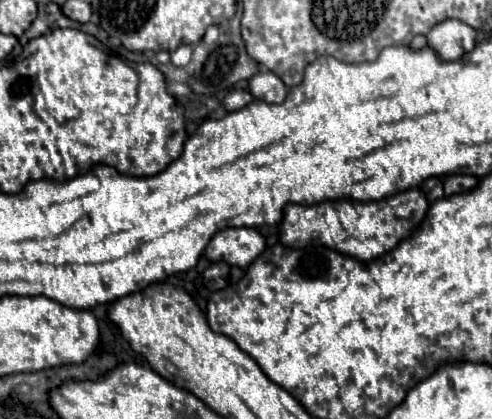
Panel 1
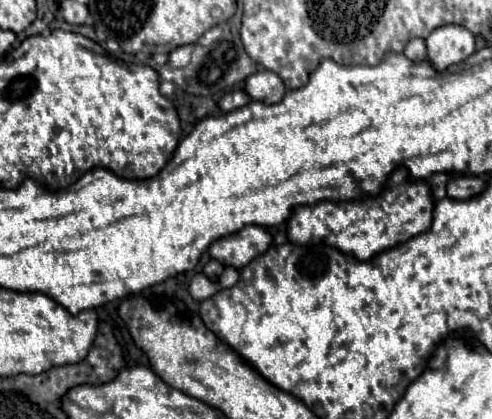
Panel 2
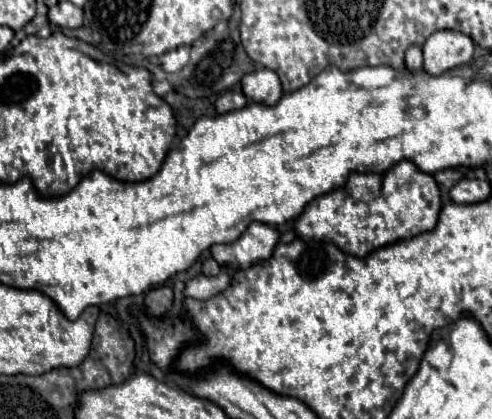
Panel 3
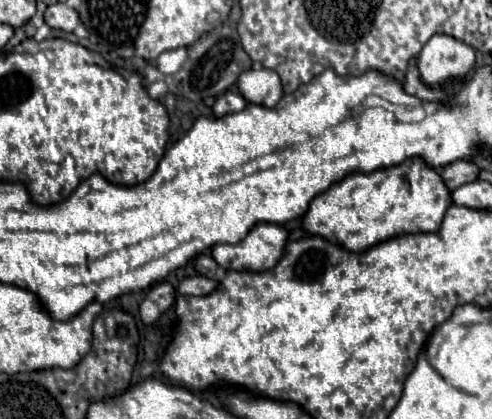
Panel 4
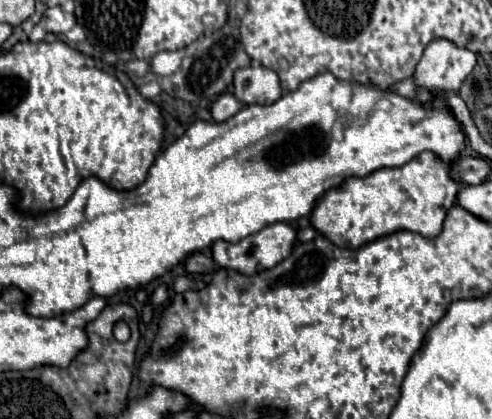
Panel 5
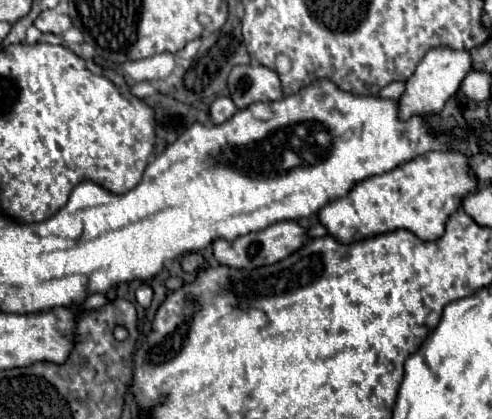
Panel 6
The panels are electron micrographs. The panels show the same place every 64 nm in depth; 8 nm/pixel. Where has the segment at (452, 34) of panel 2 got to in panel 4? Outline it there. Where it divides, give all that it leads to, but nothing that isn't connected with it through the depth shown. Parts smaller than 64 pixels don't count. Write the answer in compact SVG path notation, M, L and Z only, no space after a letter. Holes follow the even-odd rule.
M446 34L432 36L420 52L418 70L424 84L460 84L472 70L476 60L474 50Z

